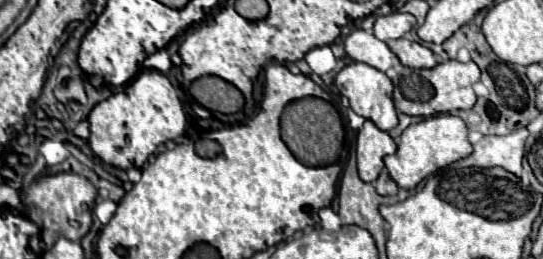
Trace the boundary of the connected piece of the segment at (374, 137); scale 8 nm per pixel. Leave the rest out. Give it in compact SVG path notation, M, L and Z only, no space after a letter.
M366 121L358 131L358 173L362 181L376 181L384 169L384 155L396 153L394 139L378 129L372 121Z

